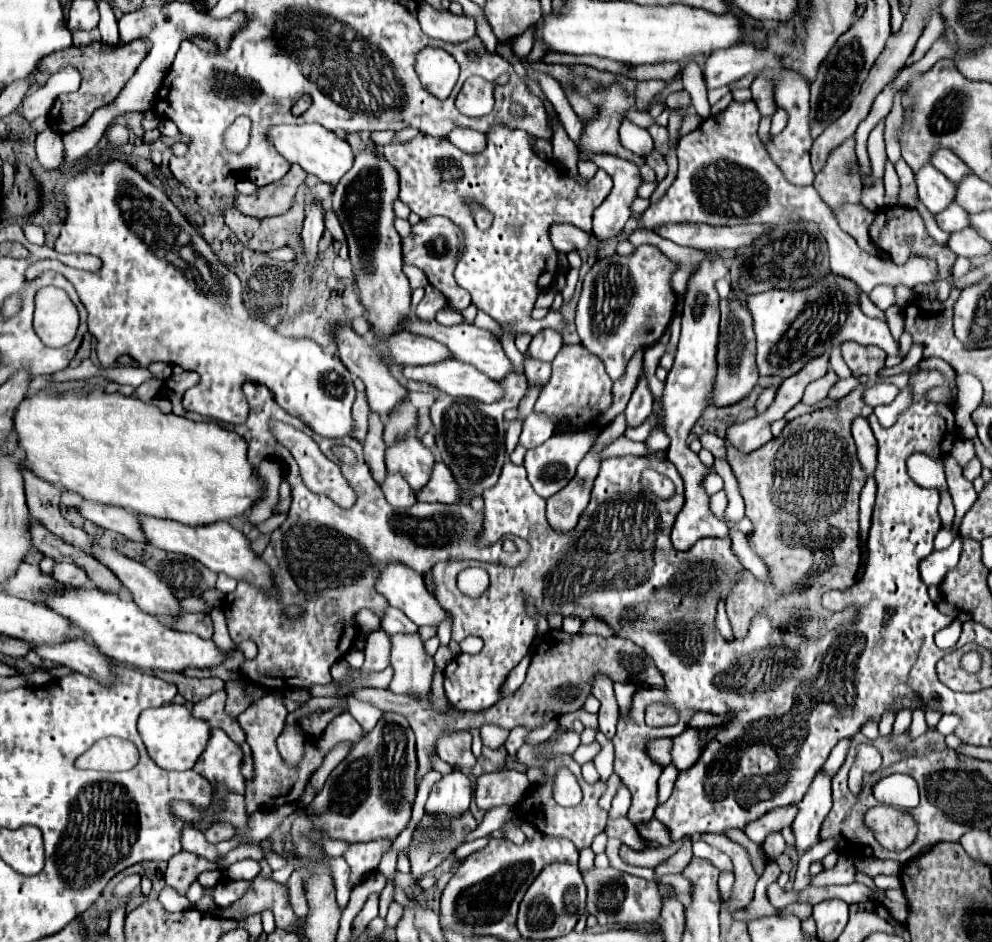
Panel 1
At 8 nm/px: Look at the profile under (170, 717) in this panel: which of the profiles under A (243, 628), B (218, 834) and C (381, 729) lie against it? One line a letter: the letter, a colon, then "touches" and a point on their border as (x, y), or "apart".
A: apart
B: apart
C: apart

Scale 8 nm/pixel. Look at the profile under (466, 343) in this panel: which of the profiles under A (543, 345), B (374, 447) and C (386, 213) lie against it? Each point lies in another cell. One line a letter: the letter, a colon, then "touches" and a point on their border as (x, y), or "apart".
A: apart
B: apart
C: touches (405, 320)

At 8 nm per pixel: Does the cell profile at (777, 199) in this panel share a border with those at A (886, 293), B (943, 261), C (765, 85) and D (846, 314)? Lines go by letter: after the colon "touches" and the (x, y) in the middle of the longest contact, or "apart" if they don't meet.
A: touches (881, 284)
B: touches (919, 254)
C: touches (756, 106)
D: touches (847, 278)

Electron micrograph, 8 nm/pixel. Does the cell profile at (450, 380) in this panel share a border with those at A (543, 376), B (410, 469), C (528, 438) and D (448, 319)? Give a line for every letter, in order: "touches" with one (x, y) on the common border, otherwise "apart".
A: apart
B: apart
C: apart
D: apart

